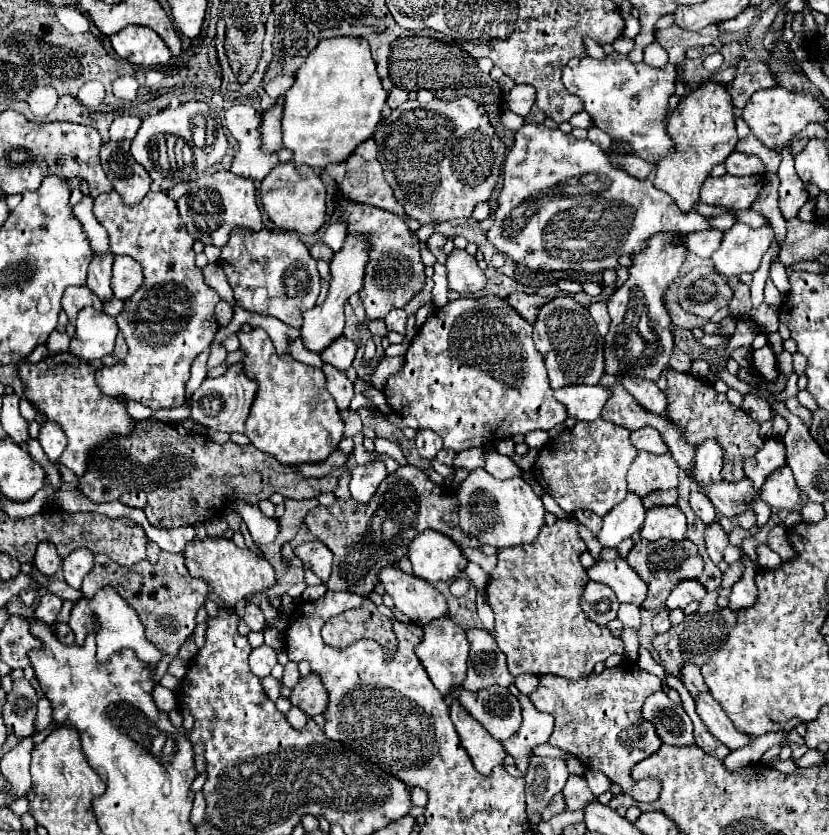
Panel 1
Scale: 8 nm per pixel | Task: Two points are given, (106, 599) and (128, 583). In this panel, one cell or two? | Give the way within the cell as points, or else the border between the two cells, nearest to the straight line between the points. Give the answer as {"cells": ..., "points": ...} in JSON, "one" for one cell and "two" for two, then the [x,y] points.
{"cells":"two","points":[[82,595],[92,598],[102,587],[112,586],[113,590],[118,592],[130,604],[130,607],[133,607],[138,612],[147,638]]}

